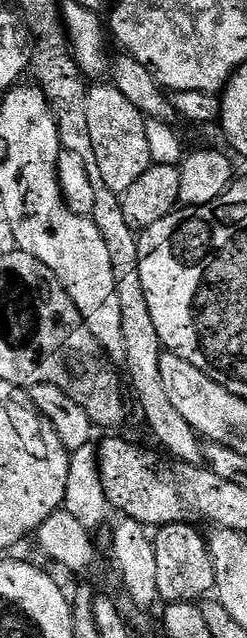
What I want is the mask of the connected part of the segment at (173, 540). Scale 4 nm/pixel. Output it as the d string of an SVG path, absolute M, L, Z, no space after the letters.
M179 521L155 530L154 556L158 563L158 595L161 602L196 603L207 598L216 588L216 572L205 534L196 529L199 528L195 524Z

